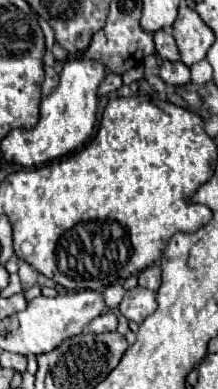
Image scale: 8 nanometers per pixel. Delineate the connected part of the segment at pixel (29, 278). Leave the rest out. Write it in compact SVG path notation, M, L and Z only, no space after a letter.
M20 262L18 276L20 276L20 280L22 280L22 288L24 288L24 290L30 290L30 288L36 284L36 276L38 276L38 274L32 270L32 266L30 266L30 264Z

